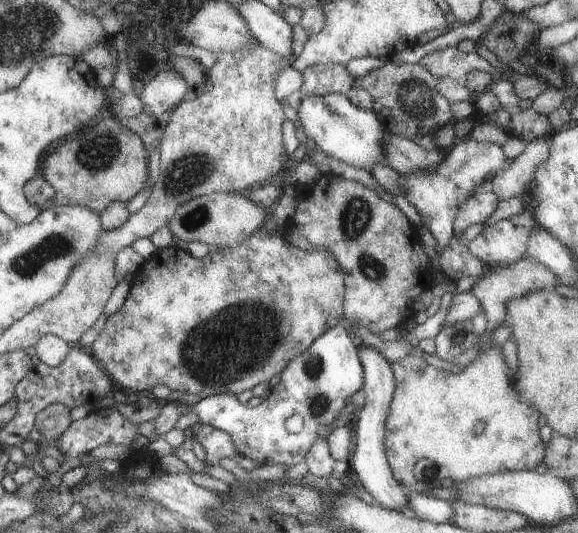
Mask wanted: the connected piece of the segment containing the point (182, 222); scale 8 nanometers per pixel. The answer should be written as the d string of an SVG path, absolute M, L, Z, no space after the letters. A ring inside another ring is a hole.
M214 192L198 196L182 204L166 224L170 227L173 241L198 241L207 245L225 248L241 244L250 237L267 219L268 209L250 201L239 193Z

